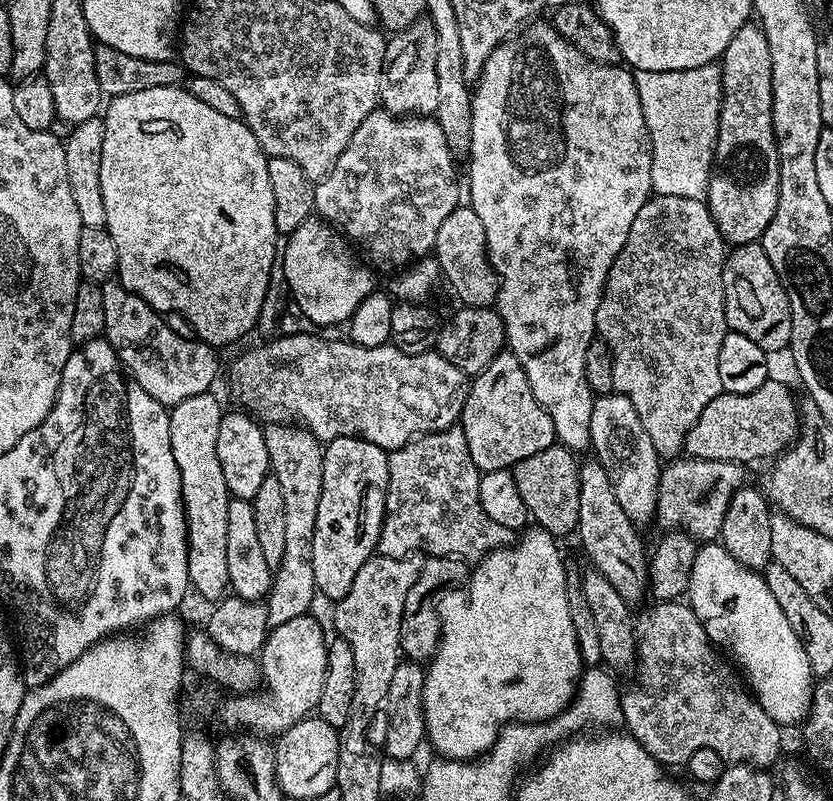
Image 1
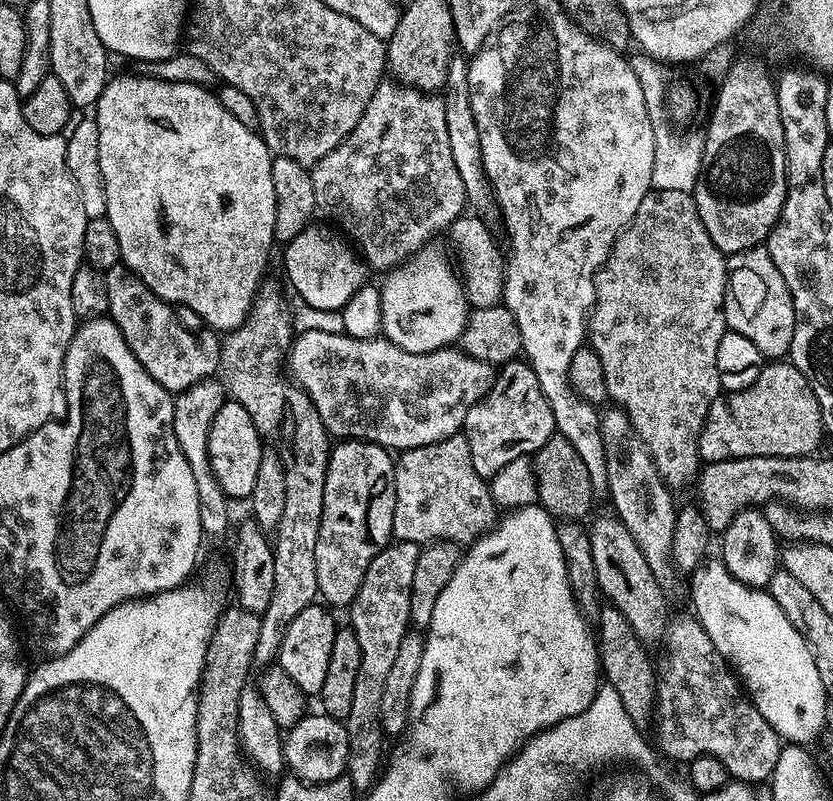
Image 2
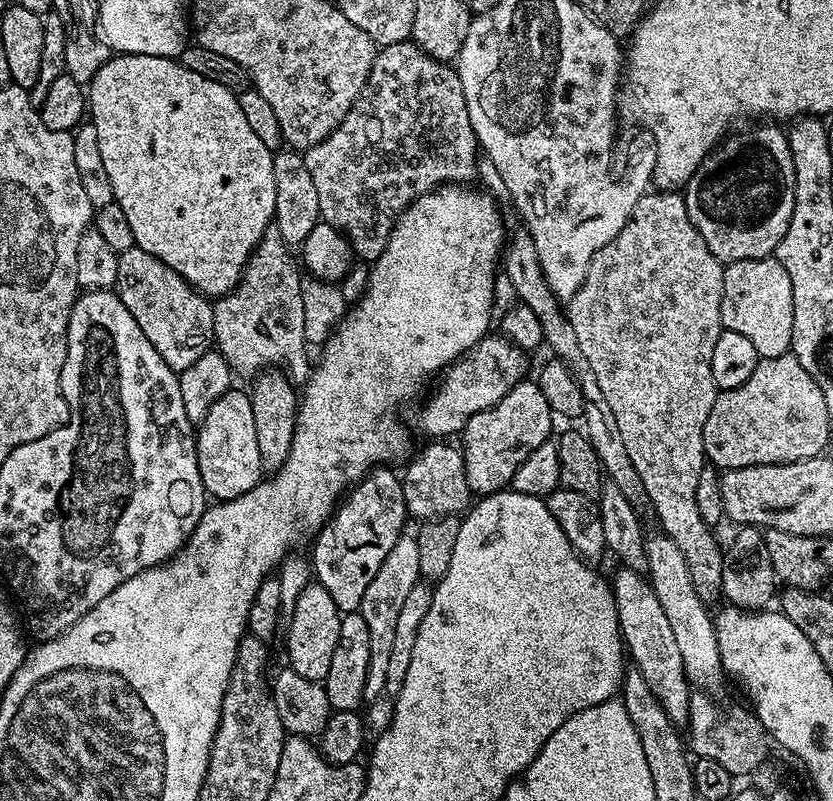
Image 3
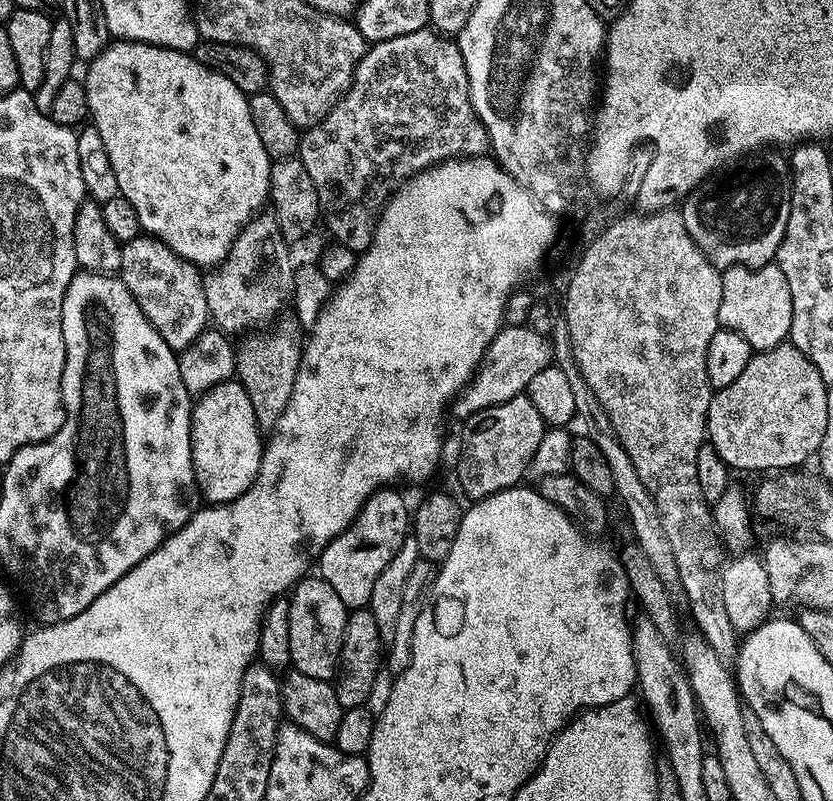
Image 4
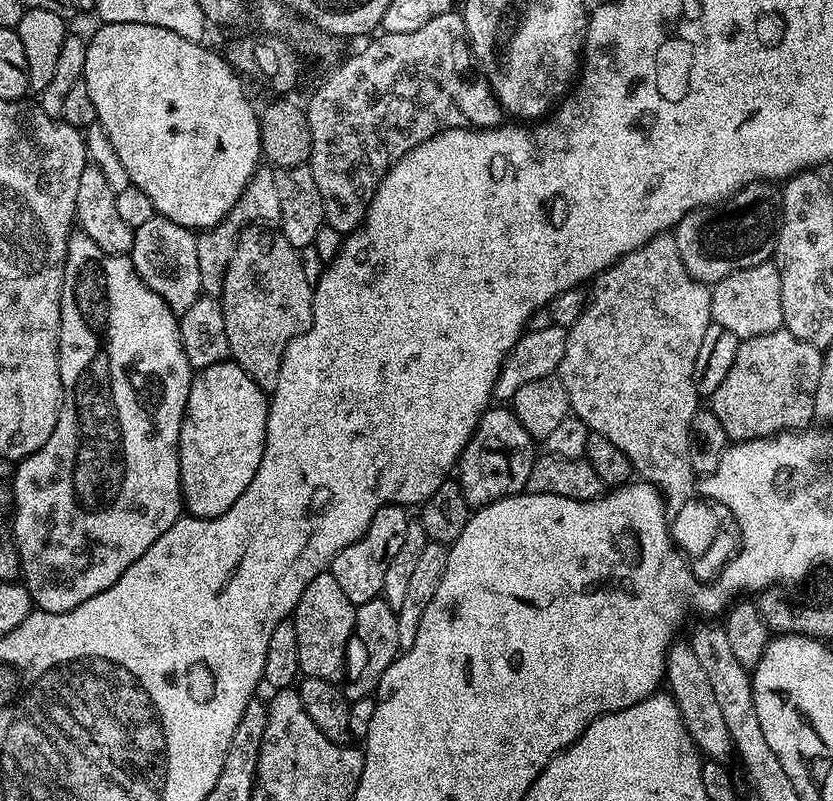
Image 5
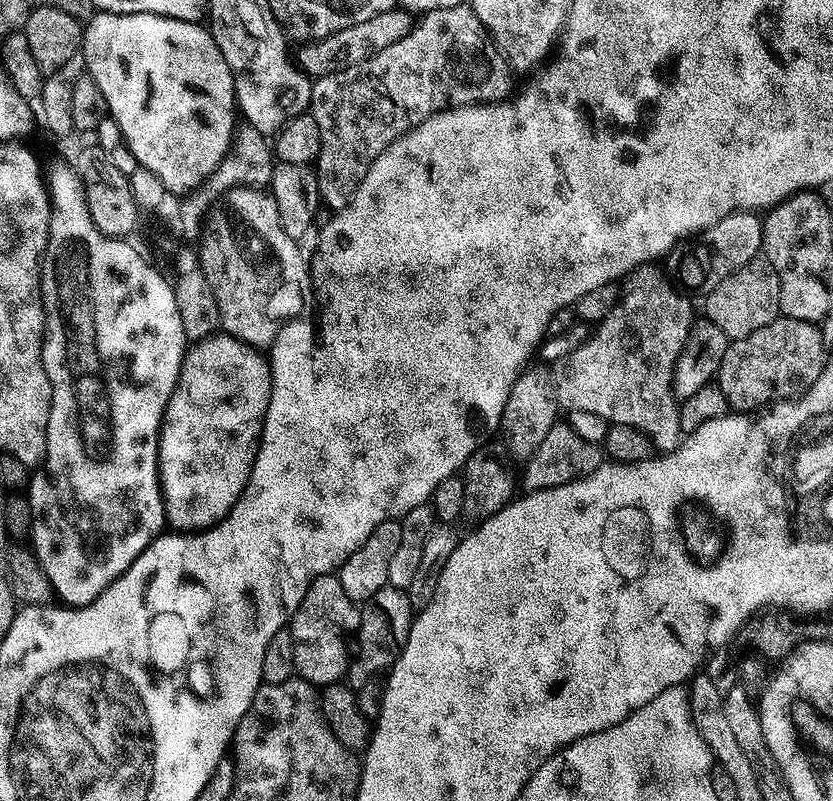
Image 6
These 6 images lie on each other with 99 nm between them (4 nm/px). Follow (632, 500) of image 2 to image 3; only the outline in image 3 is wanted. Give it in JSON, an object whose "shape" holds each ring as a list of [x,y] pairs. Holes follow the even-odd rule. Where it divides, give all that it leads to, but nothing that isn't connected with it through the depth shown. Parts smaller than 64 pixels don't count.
{"shape":[[[663,534],[649,535],[644,542],[646,562],[648,563],[647,579],[650,581],[658,603],[666,614],[670,627],[674,630],[675,641],[685,663],[685,673],[691,687],[696,690],[713,690],[720,684],[720,676],[725,675],[720,661],[718,638],[713,613],[708,613],[706,602],[698,598],[694,584],[690,578],[690,570],[686,566],[686,558],[682,558],[682,550],[674,546],[674,542]]]}

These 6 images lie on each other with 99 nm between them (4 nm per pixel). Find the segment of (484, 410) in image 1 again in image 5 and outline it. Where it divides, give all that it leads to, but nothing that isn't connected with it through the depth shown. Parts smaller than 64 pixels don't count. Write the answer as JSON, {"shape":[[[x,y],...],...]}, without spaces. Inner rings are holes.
{"shape":[[[504,406],[489,407],[478,422],[470,442],[466,442],[458,461],[458,483],[468,505],[473,509],[485,508],[488,504],[498,502],[507,496],[521,495],[528,487],[530,470],[538,459],[538,451],[536,452],[535,447],[537,448],[537,445],[531,434],[526,430],[526,426],[522,426],[522,422],[518,422],[515,412]]]}

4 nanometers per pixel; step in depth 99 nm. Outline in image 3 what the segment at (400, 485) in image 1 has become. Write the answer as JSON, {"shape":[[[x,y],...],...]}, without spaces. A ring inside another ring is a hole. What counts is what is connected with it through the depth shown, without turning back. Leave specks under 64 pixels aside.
{"shape":[[[432,442],[429,448],[424,448],[416,456],[416,461],[402,472],[404,486],[404,505],[408,508],[408,515],[416,522],[438,520],[441,516],[456,516],[467,513],[473,503],[474,494],[466,482],[466,470],[464,469],[464,454],[459,447],[451,448],[448,442]]]}

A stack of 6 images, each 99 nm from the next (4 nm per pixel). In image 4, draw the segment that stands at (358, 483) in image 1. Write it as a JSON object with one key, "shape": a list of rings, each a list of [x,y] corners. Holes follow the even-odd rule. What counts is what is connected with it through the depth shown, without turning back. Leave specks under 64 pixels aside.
{"shape":[[[391,487],[375,492],[364,503],[352,525],[342,534],[338,534],[338,538],[334,538],[334,542],[330,542],[330,546],[326,546],[326,550],[322,550],[320,555],[318,574],[323,580],[330,582],[330,587],[338,593],[338,598],[342,598],[342,602],[350,610],[368,607],[370,593],[374,591],[374,581],[377,580],[378,574],[382,574],[382,570],[386,570],[390,558],[394,558],[394,554],[398,554],[398,546],[402,546],[402,542],[410,534],[410,504],[408,508],[407,502],[396,492],[399,491],[393,490]]]}

